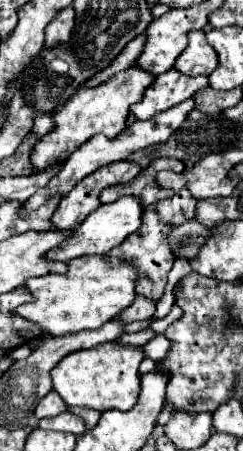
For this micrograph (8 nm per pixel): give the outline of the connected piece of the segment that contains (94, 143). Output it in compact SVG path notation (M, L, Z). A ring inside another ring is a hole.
M190 98L190 100L184 100L182 104L178 104L178 106L170 108L170 110L164 110L164 112L156 114L154 118L150 118L150 120L146 120L146 122L136 120L132 126L128 126L126 130L122 130L122 134L118 134L114 140L108 140L108 138L104 138L102 134L90 138L88 142L84 142L84 146L80 146L76 152L70 154L70 158L62 164L60 172L58 172L58 174L56 174L44 188L40 188L36 194L32 194L32 196L24 202L24 206L20 208L18 214L20 214L20 216L26 216L26 214L38 210L50 196L56 196L56 194L68 194L68 192L70 192L82 178L86 178L88 174L96 172L96 170L102 168L102 166L108 166L108 164L126 160L128 154L132 154L132 152L136 152L136 150L142 150L142 148L146 148L146 146L166 142L168 136L170 136L170 134L184 122L186 114L188 114L192 108L194 108L194 100Z

